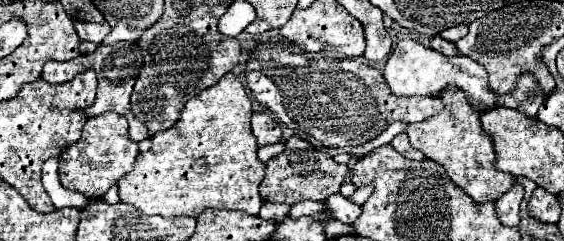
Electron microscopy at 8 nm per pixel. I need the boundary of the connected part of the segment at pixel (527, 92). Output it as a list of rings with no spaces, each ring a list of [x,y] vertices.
[[[520,77],[520,85],[516,91],[496,99],[498,107],[510,107],[522,111],[526,117],[537,117],[540,105],[544,103],[544,93],[540,93],[540,85],[536,85],[536,77]]]

